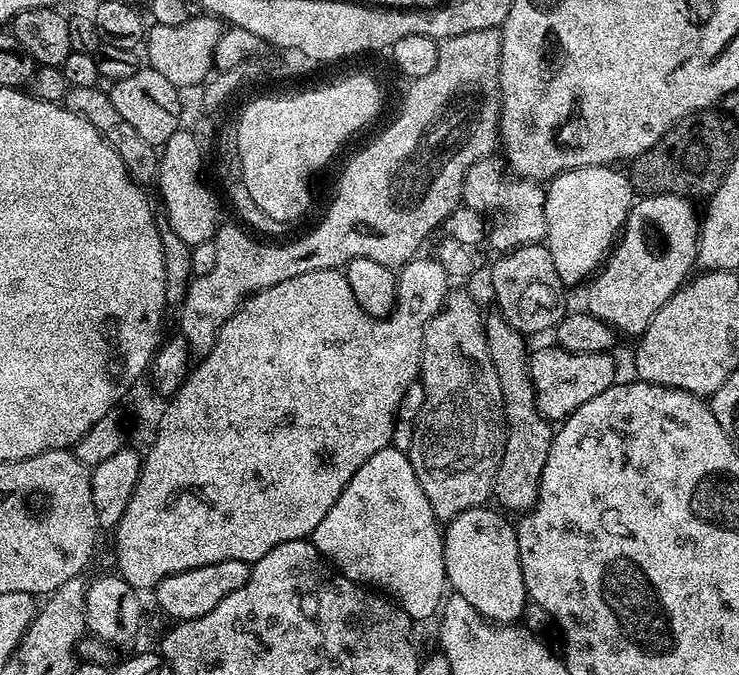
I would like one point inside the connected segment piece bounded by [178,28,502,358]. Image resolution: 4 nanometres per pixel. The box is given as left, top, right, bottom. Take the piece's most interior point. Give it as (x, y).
(403, 184)

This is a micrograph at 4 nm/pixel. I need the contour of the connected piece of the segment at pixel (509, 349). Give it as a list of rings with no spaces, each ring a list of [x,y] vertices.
[[[493,310],[492,313],[489,311],[485,315],[484,333],[487,334],[487,346],[494,362],[494,370],[498,374],[498,382],[502,382],[504,421],[506,422],[504,453],[496,471],[492,496],[494,500],[497,500],[495,503],[505,513],[527,514],[532,511],[538,498],[542,470],[550,454],[554,428],[536,405],[536,392],[532,388],[528,369],[530,354],[528,349],[526,350],[525,335],[511,326],[498,310]]]

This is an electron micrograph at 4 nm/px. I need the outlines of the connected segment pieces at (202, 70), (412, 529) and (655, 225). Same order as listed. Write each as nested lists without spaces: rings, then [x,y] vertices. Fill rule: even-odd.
[[[211,14],[196,15],[182,26],[162,26],[153,23],[146,32],[147,67],[158,70],[162,78],[167,78],[173,86],[181,90],[187,90],[191,84],[203,85],[209,79],[214,68],[212,52],[222,31],[221,21],[217,17]]]
[[[389,446],[378,450],[374,458],[366,458],[366,462],[358,466],[358,474],[346,482],[346,490],[342,490],[338,502],[330,506],[326,518],[318,522],[310,539],[321,556],[343,576],[387,594],[413,622],[428,620],[441,611],[446,600],[442,528],[430,506],[430,498],[426,498],[418,482],[418,474],[414,474],[407,452]]]
[[[648,194],[633,203],[618,243],[611,249],[606,263],[587,285],[587,312],[598,317],[603,324],[615,328],[617,333],[624,335],[625,332],[626,335],[632,336],[631,338],[642,335],[654,314],[662,310],[665,302],[686,283],[693,271],[696,262],[696,243],[700,240],[700,220],[698,212],[692,209],[692,204],[693,201],[687,196],[663,194]]]

